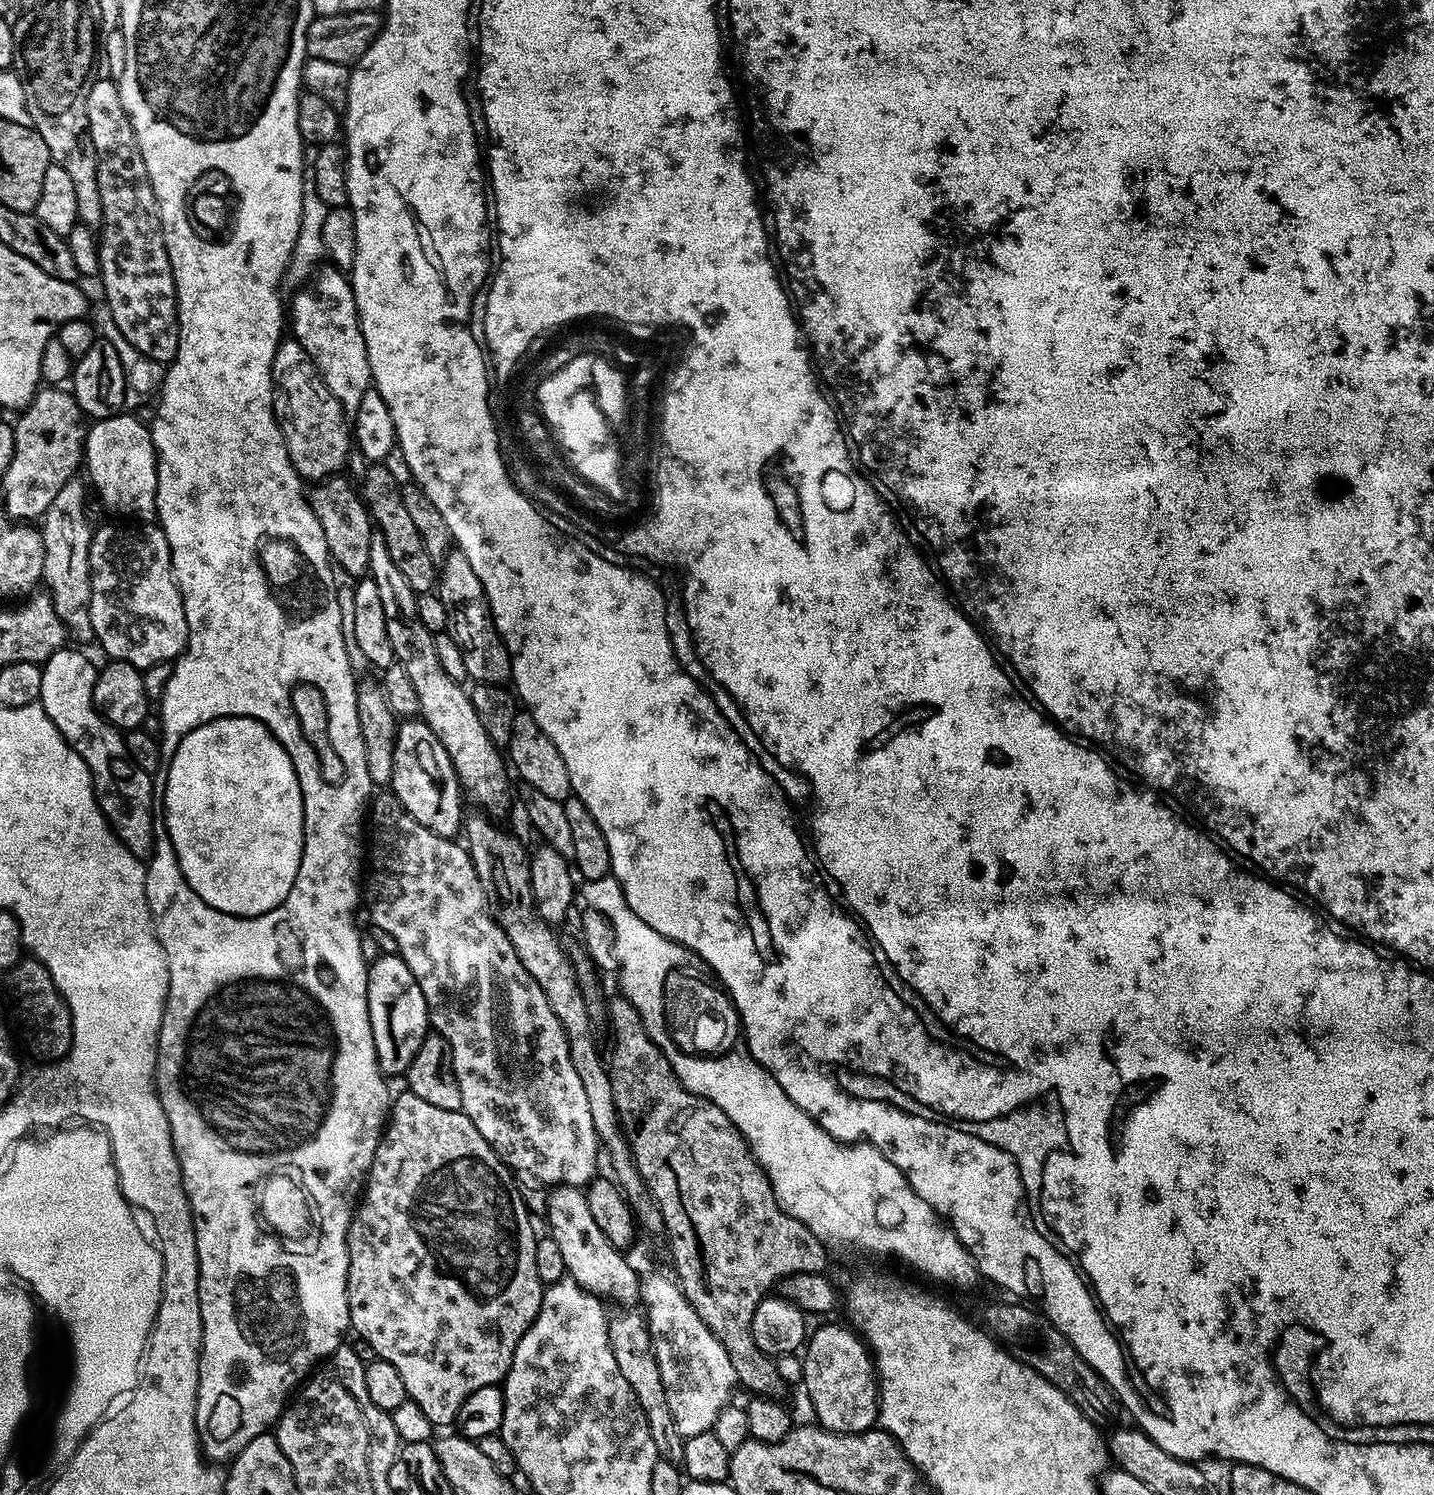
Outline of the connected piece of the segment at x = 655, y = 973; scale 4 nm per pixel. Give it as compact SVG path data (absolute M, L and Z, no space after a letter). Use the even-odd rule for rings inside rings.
M613 875L597 880L585 880L582 884L582 900L584 904L602 910L612 921L612 929L616 935L616 953L620 959L618 977L620 976L619 995L631 1002L634 1010L638 1010L638 1018L646 1022L654 1022L662 1009L663 996L661 993L661 980L666 977L666 970L671 964L676 964L679 968L685 969L694 954L688 948L683 948L678 942L658 934L626 902L624 892L620 889L620 884Z

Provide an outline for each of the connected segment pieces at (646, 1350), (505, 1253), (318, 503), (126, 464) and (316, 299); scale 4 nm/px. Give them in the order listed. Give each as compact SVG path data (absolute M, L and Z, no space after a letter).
M616 1310L608 1317L608 1337L610 1350L614 1350L614 1359L618 1361L618 1370L622 1370L622 1378L630 1382L646 1418L650 1422L650 1434L654 1434L654 1446L661 1457L672 1464L679 1465L684 1458L685 1437L678 1434L678 1426L674 1426L674 1418L670 1414L670 1406L666 1402L666 1390L662 1386L662 1374L658 1370L656 1355L652 1352L652 1335L643 1315L636 1310Z
M407 1090L401 1092L401 1096L397 1100L395 1097L391 1101L390 1119L387 1121L384 1133L380 1137L380 1145L374 1154L374 1162L368 1170L368 1178L362 1189L362 1199L359 1201L358 1207L353 1211L352 1221L348 1227L348 1323L351 1331L353 1333L356 1331L355 1335L359 1339L370 1342L370 1346L374 1346L379 1359L390 1362L390 1366L394 1366L394 1370L398 1370L399 1376L402 1377L402 1382L406 1385L406 1394L409 1400L418 1402L419 1408L425 1412L426 1418L430 1418L432 1425L451 1425L456 1419L458 1410L462 1410L462 1402L466 1402L466 1398L470 1398L470 1394L474 1394L474 1390L482 1390L482 1386L490 1386L491 1384L499 1385L504 1377L508 1375L510 1366L514 1362L514 1350L518 1346L522 1334L526 1334L526 1330L534 1322L534 1318L542 1306L545 1285L538 1274L538 1266L534 1266L534 1250L536 1249L538 1236L537 1233L532 1233L532 1220L528 1217L528 1208L524 1205L524 1200L520 1197L519 1190L516 1189L515 1178L517 1179L517 1177L514 1175L513 1169L509 1168L500 1159L498 1153L492 1149L492 1144L486 1142L486 1138L482 1138L482 1134L478 1134L478 1126L474 1126L474 1122L470 1122L468 1115L463 1110L458 1112L442 1110L442 1106L433 1106L432 1103L425 1102L423 1098L415 1096L413 1092Z
M344 474L327 476L313 487L316 489L311 489L310 503L318 518L318 526L322 526L322 534L326 537L326 546L333 565L341 573L344 571L346 575L352 576L348 578L360 578L368 570L374 525L368 515L367 504L364 503L361 493L352 489L351 482L353 483Z
M117 414L115 416L111 416L110 418L106 418L105 420L95 421L87 429L86 432L86 468L88 464L88 476L87 479L90 481L92 479L91 487L94 489L96 487L96 492L100 495L100 500L105 504L106 507L109 508L110 511L114 512L148 512L151 513L154 508L154 490L158 486L158 470L156 469L154 463L154 457L156 455L156 451L154 450L154 442L152 441L152 433L149 431L149 425L140 420L137 420L135 415L132 414Z
M321 267L293 294L292 304L290 300L290 332L302 350L310 354L330 394L340 400L345 413L354 414L366 390L373 387L370 358L366 354L366 342L362 338L360 319L356 313L352 281L341 269L327 267Z

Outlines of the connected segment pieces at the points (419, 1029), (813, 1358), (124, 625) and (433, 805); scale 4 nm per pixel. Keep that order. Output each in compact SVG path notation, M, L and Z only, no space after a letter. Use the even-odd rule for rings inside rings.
M377 955L368 964L368 1013L370 1014L370 1030L374 1034L374 1050L380 1063L380 1071L385 1077L403 1077L408 1067L414 1062L414 1054L418 1054L418 1046L428 1037L430 1021L428 1018L428 1003L414 978L410 974L410 966L400 955Z
M847 1323L824 1324L807 1337L806 1347L802 1352L804 1378L802 1388L808 1391L808 1400L812 1403L812 1412L816 1415L815 1423L830 1432L859 1434L869 1431L877 1423L880 1415L880 1386L876 1374L874 1357L859 1332Z
M155 523L140 524L137 528L115 528L108 524L105 528L96 528L92 534L90 550L88 551L88 567L92 570L92 597L90 598L90 622L92 623L92 634L95 643L100 643L102 651L108 655L109 661L121 660L130 666L138 669L149 668L158 662L167 660L175 661L176 657L183 652L184 647L188 645L188 627L186 626L186 610L184 609L184 599L180 597L180 587L176 585L176 578L172 574L172 555L170 546L164 537L164 531Z
M404 718L399 721L394 742L394 774L390 792L414 819L426 826L426 830L449 838L461 831L462 785L442 742L438 742L434 730L430 730L425 720Z

